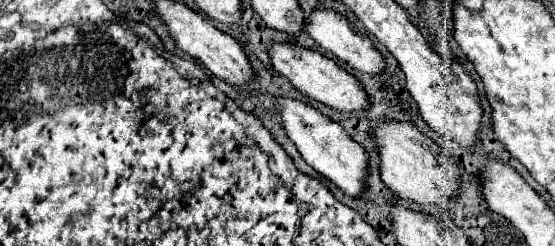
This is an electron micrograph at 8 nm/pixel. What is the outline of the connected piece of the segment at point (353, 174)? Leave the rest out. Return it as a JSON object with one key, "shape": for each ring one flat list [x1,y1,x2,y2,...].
{"shape":[[275,96,275,108,277,114,283,120,285,132,289,140,297,146,305,162,315,168,321,176,331,180,335,186,339,186,343,192,351,196,359,196,363,190,363,178,367,174,367,154,365,150,353,142,347,132,341,128,341,124,325,118,317,108,297,100,297,98,287,98,287,96]]}

